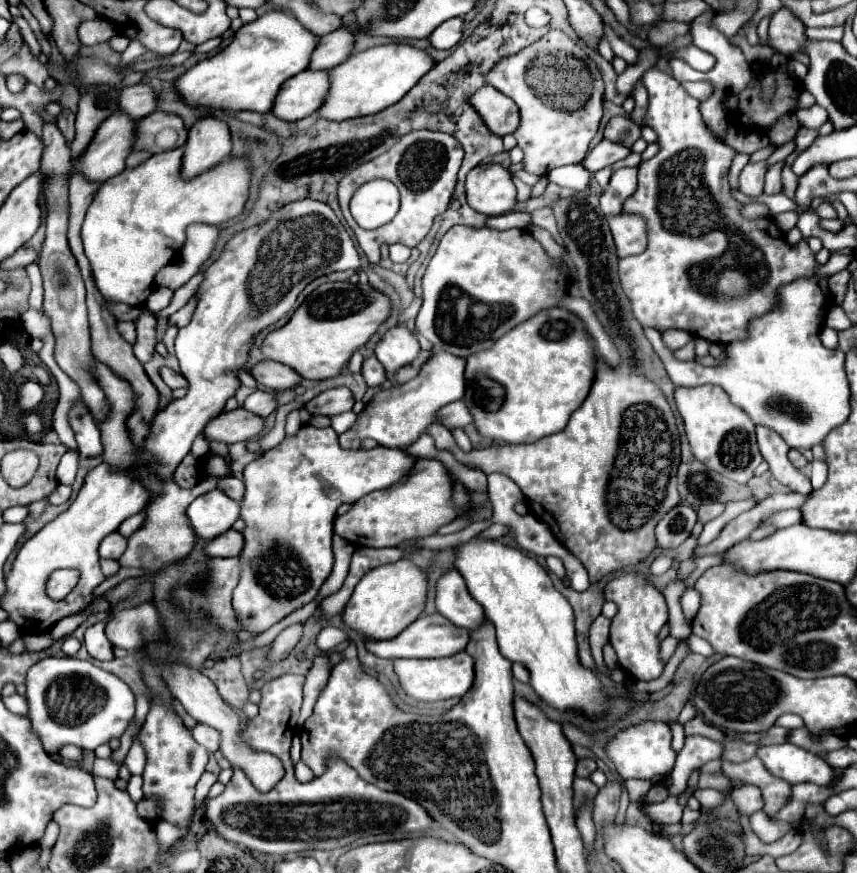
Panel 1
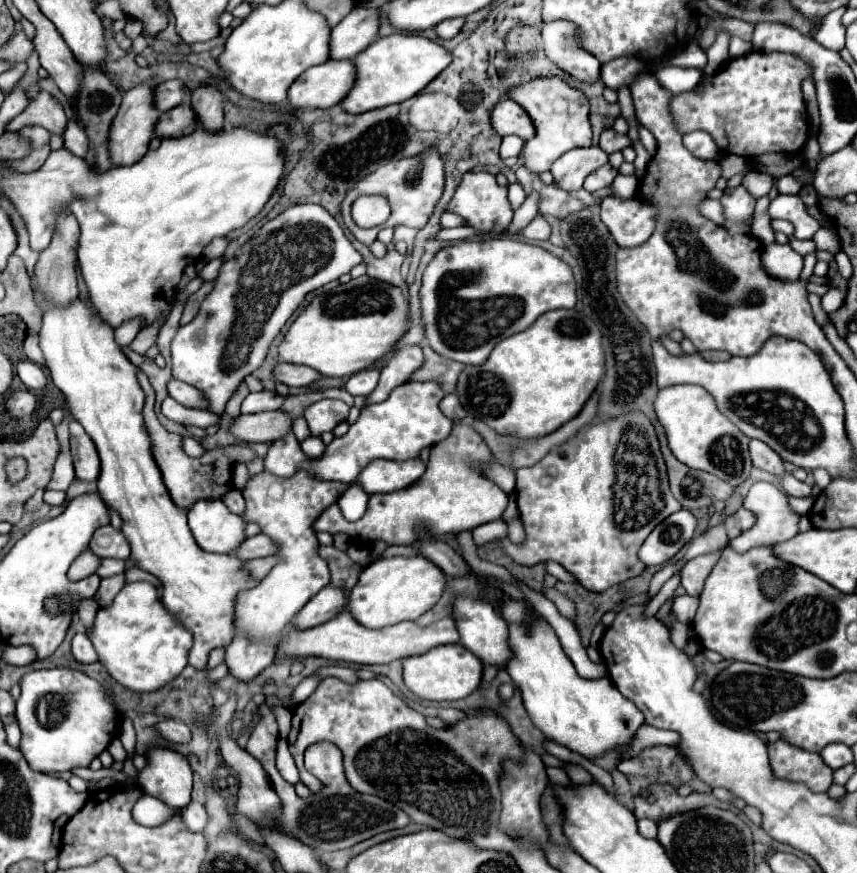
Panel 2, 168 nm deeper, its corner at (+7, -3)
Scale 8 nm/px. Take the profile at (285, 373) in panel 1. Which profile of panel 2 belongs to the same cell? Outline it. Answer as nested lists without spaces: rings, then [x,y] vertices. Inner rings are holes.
[[[277,364],[273,368],[273,378],[275,382],[281,382],[285,386],[309,386],[311,382],[319,380],[321,374],[317,374],[309,366],[295,366],[295,364]]]

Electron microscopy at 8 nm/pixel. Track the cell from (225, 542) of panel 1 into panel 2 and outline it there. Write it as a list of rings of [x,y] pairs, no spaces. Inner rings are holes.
[[[257,534],[247,538],[245,542],[241,542],[239,550],[233,550],[231,556],[245,560],[253,560],[253,558],[263,558],[263,556],[271,556],[275,552],[273,542],[265,536],[265,534]]]

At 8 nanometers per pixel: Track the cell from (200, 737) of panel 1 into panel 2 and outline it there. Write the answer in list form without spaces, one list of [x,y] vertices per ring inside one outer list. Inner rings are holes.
[[[163,720],[157,724],[157,730],[163,734],[165,740],[169,742],[179,742],[179,744],[187,744],[191,734],[189,734],[189,726],[181,720]]]

